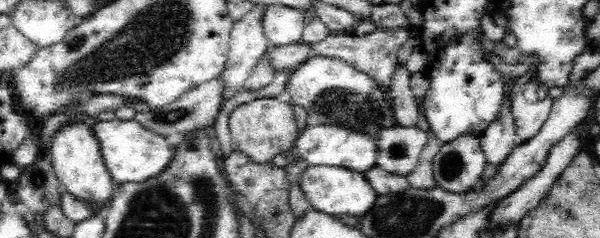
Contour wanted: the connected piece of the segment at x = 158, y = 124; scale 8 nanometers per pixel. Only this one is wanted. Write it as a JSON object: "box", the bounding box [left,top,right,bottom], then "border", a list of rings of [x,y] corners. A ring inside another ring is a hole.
{"box":[133,79,222,137],"border":[[[212,79],[208,83],[200,84],[198,87],[183,93],[172,103],[167,103],[162,107],[151,107],[149,111],[144,113],[136,112],[133,119],[140,123],[140,126],[144,126],[146,130],[156,132],[164,137],[174,135],[174,133],[184,135],[196,131],[196,129],[202,129],[206,125],[215,123],[218,105],[222,103],[222,85],[220,79]]]}

